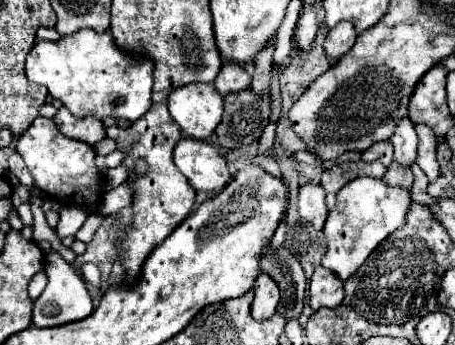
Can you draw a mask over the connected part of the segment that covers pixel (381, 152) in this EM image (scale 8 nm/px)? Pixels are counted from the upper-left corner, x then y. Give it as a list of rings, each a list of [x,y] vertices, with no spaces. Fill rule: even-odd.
[[[386,140],[386,142],[378,142],[378,144],[372,144],[366,152],[362,152],[362,160],[364,162],[382,162],[384,166],[390,166],[392,164],[392,144]]]

